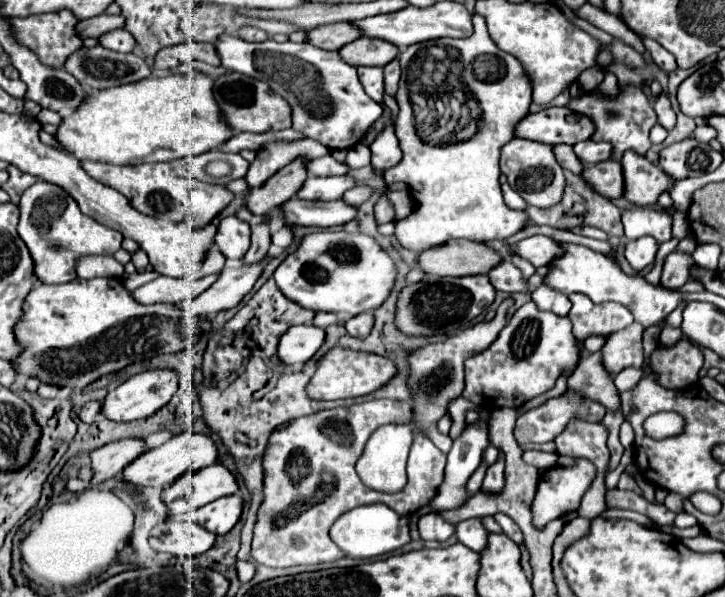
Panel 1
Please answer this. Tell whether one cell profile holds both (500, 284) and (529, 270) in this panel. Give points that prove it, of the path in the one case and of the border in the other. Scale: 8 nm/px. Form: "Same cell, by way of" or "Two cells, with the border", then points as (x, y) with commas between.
Two cells, with the border (506, 257), (509, 260), (511, 260), (512, 264), (514, 264), (514, 266), (517, 266), (523, 272), (525, 278), (528, 279)

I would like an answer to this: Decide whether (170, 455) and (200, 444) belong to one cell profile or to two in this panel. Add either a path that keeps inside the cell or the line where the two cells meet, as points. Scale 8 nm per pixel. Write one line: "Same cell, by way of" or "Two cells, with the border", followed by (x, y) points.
Same cell, by way of (196, 453)

